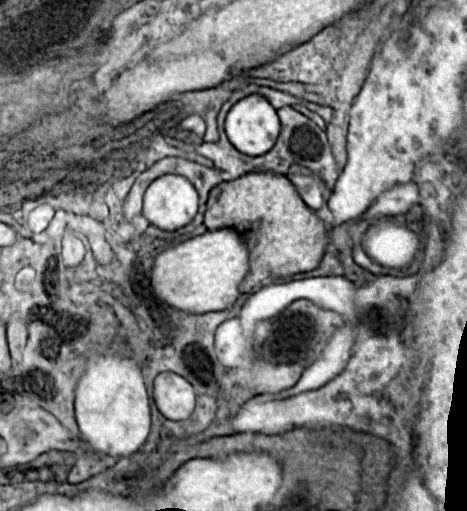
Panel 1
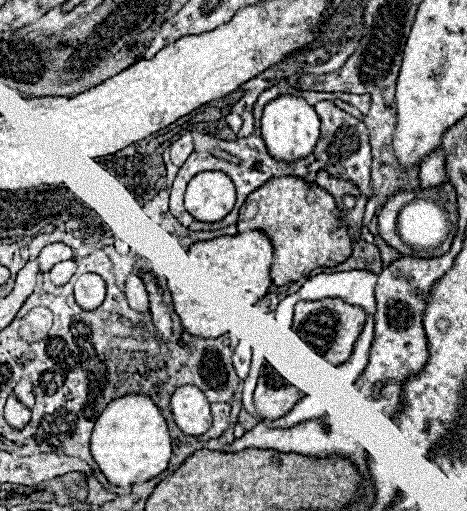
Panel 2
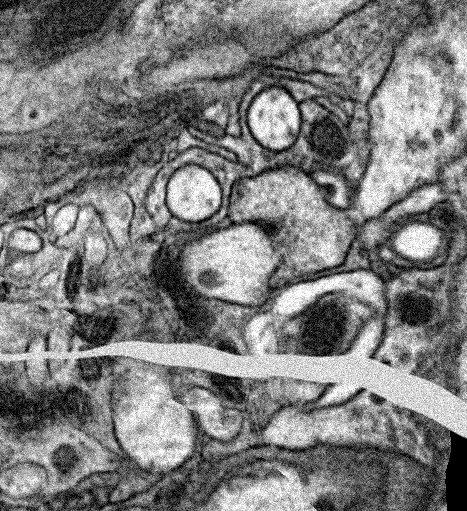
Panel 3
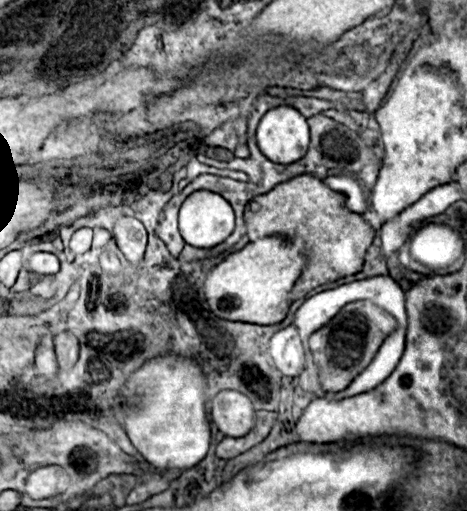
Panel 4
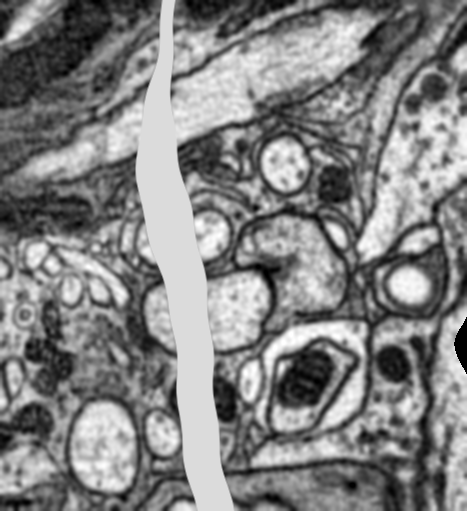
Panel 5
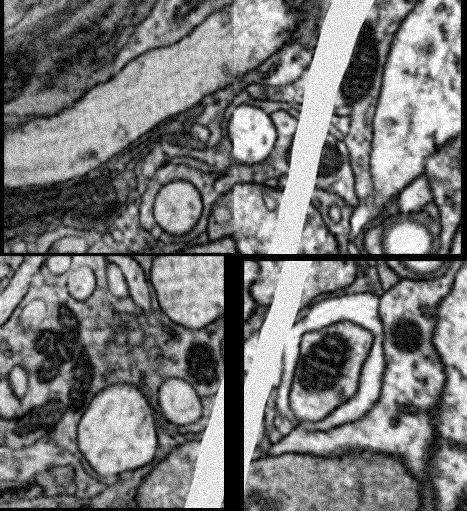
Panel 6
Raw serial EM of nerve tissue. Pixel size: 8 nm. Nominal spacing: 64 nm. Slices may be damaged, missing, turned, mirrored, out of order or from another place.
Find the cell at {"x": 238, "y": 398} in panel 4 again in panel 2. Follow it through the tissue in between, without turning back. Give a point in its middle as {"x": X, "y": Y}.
{"x": 192, "y": 411}

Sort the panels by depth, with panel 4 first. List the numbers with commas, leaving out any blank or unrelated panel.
4, 3, 1, 5, 6, 2

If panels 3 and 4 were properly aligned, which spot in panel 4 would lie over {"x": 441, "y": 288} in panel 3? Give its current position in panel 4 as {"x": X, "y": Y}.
{"x": 459, "y": 294}

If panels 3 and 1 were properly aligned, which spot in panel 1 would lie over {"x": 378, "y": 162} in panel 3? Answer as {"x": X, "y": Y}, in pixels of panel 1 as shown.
{"x": 356, "y": 165}

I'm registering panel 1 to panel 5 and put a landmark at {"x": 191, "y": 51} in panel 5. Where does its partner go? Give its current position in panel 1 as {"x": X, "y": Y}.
{"x": 168, "y": 14}

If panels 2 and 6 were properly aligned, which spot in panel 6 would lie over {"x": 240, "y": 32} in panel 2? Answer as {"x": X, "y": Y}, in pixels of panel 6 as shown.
{"x": 205, "y": 43}

